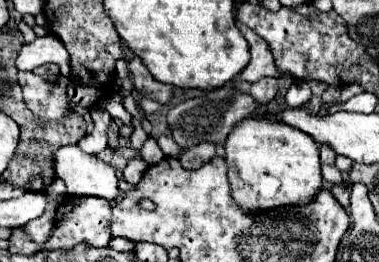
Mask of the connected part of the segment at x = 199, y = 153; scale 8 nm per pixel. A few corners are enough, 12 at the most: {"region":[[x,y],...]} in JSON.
{"region":[[202,143],[184,149],[182,167],[200,167],[216,155],[214,145]]}

